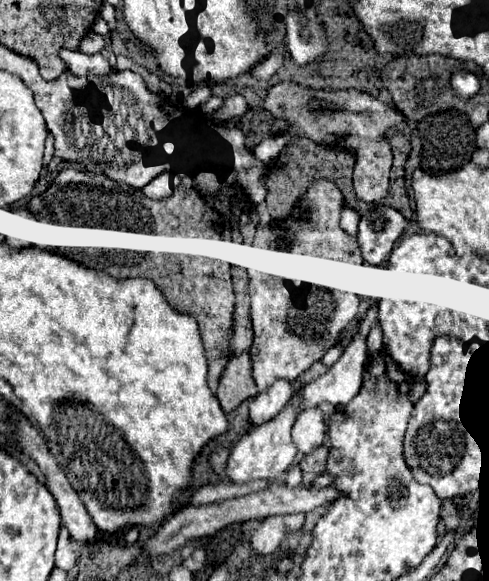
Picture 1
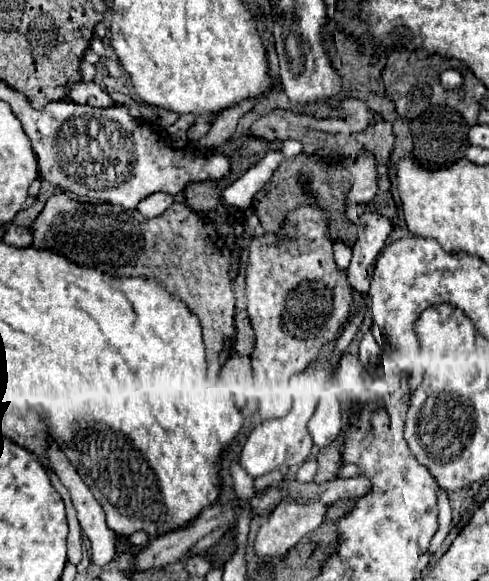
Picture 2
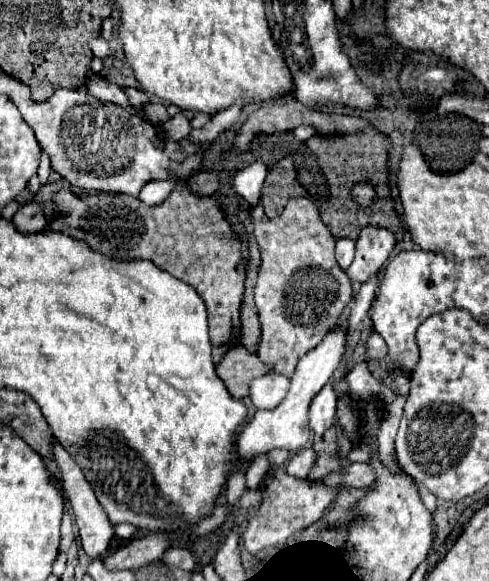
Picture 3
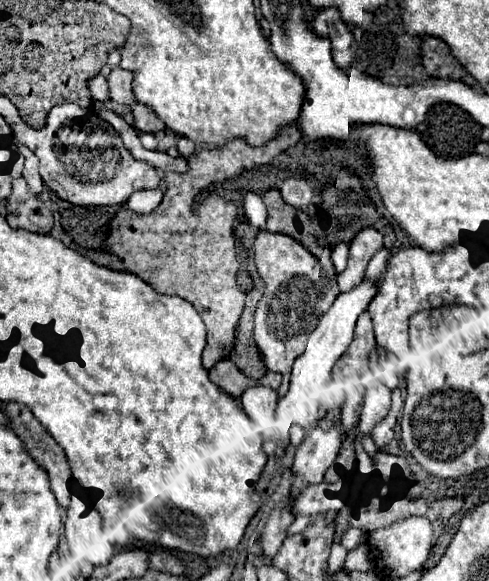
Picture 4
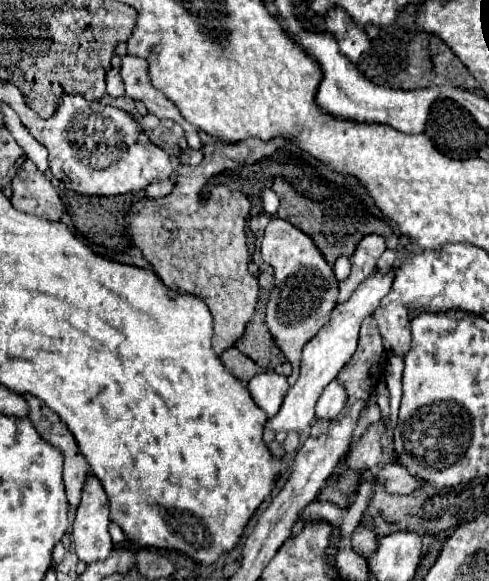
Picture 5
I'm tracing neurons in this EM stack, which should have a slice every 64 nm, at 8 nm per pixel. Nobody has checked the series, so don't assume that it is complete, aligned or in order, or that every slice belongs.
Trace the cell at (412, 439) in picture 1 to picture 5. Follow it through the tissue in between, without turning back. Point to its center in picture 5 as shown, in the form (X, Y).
(462, 413)

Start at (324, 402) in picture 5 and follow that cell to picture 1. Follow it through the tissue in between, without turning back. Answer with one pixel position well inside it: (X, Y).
(308, 435)

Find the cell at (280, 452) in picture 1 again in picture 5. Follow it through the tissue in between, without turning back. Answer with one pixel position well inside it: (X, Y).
(324, 356)

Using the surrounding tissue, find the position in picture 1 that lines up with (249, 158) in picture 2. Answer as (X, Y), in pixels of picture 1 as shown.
(257, 136)

